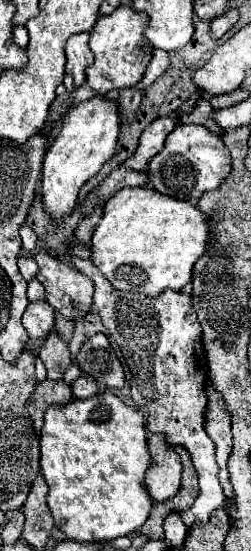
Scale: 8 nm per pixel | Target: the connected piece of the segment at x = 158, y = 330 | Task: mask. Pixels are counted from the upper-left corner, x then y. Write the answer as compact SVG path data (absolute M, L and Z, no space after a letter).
M71 243L69 247L69 259L73 263L73 267L77 271L81 271L83 275L87 275L93 285L95 285L95 293L93 293L93 305L101 315L103 325L109 329L111 337L115 339L115 343L121 347L121 353L131 369L131 399L137 403L137 407L145 413L145 421L147 421L147 429L151 433L163 433L165 441L171 445L183 445L193 461L193 467L197 471L199 477L199 497L195 499L193 507L183 515L183 521L187 527L191 527L193 523L205 523L211 515L213 509L221 507L225 503L223 497L223 489L219 485L217 479L217 463L215 463L215 447L213 441L209 439L209 435L205 433L205 407L207 407L207 397L205 397L205 381L207 381L207 359L205 359L205 349L201 343L201 325L197 321L197 313L193 309L191 297L179 291L171 291L165 289L161 291L157 297L149 297L149 295L141 295L141 293L119 293L113 291L113 287L107 283L105 275L101 275L101 271L97 271L93 267L93 263L89 263L89 249L85 245L77 245Z

